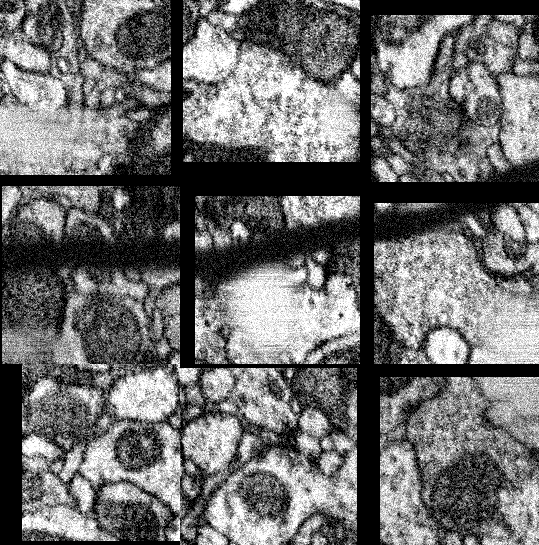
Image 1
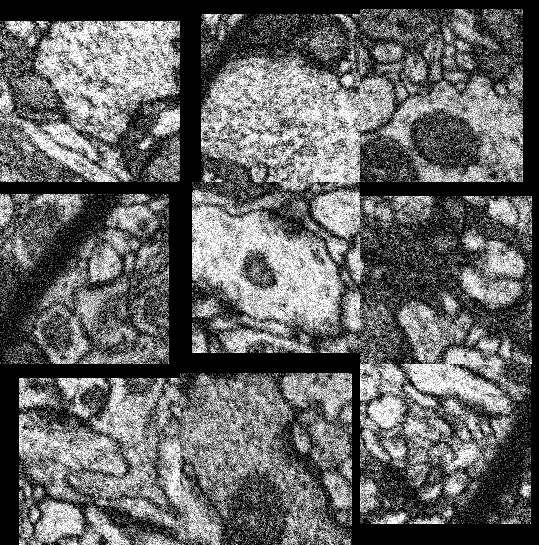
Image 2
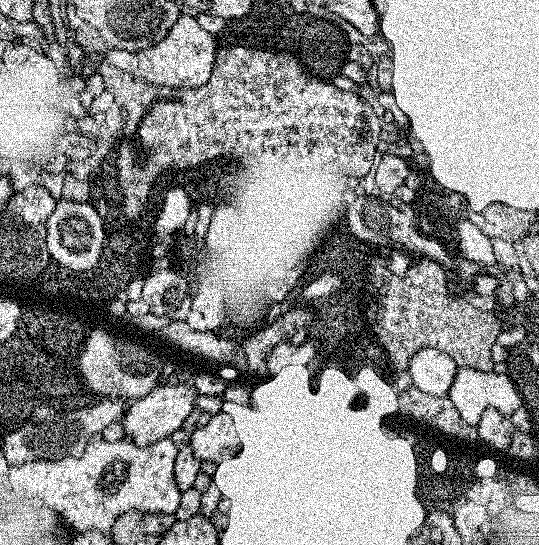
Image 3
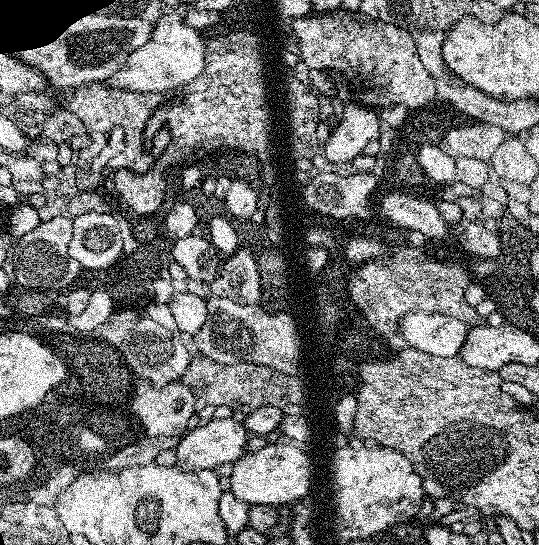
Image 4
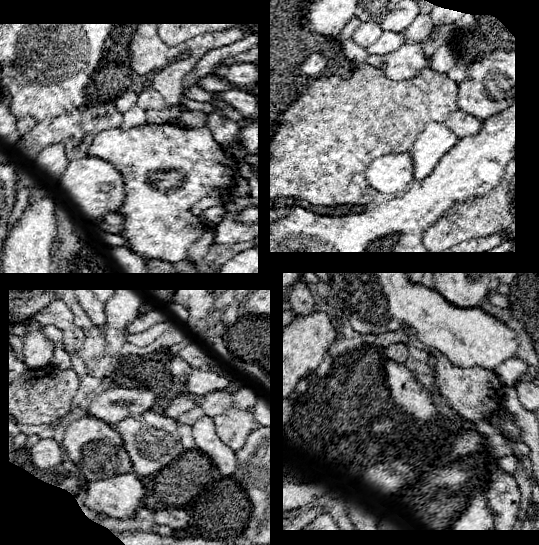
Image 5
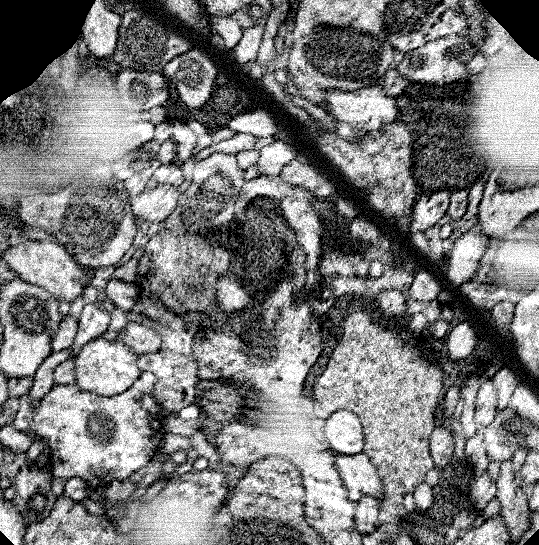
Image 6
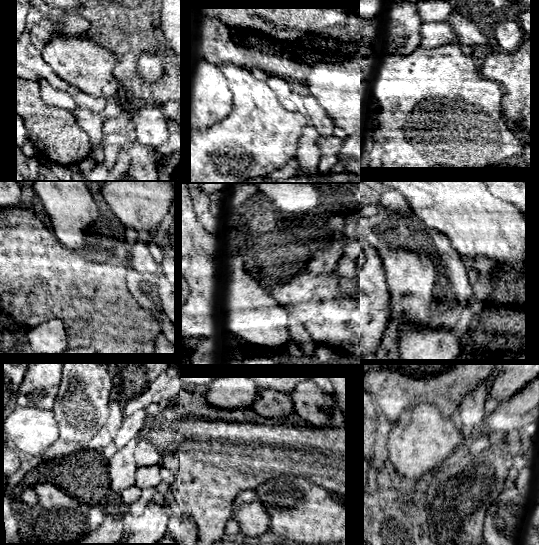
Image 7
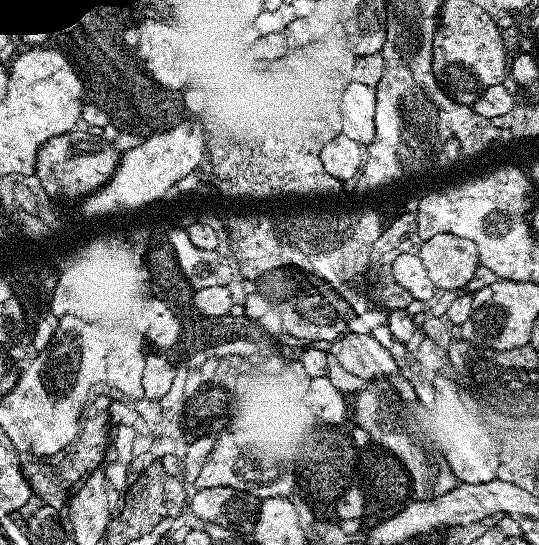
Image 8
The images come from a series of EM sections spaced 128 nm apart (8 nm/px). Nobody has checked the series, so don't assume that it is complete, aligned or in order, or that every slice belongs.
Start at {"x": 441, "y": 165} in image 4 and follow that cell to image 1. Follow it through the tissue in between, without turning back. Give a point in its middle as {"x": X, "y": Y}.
{"x": 508, "y": 221}

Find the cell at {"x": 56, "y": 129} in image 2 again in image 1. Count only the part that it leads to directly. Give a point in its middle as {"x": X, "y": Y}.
{"x": 316, "y": 315}

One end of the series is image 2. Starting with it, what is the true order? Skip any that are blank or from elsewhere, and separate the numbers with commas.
2, 4, 3, 1, 6, 5, 8, 7

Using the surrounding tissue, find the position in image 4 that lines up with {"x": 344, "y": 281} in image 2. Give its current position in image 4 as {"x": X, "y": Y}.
{"x": 224, "y": 499}

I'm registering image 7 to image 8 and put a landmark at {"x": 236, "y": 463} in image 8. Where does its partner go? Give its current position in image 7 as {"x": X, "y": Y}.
{"x": 83, "y": 397}

